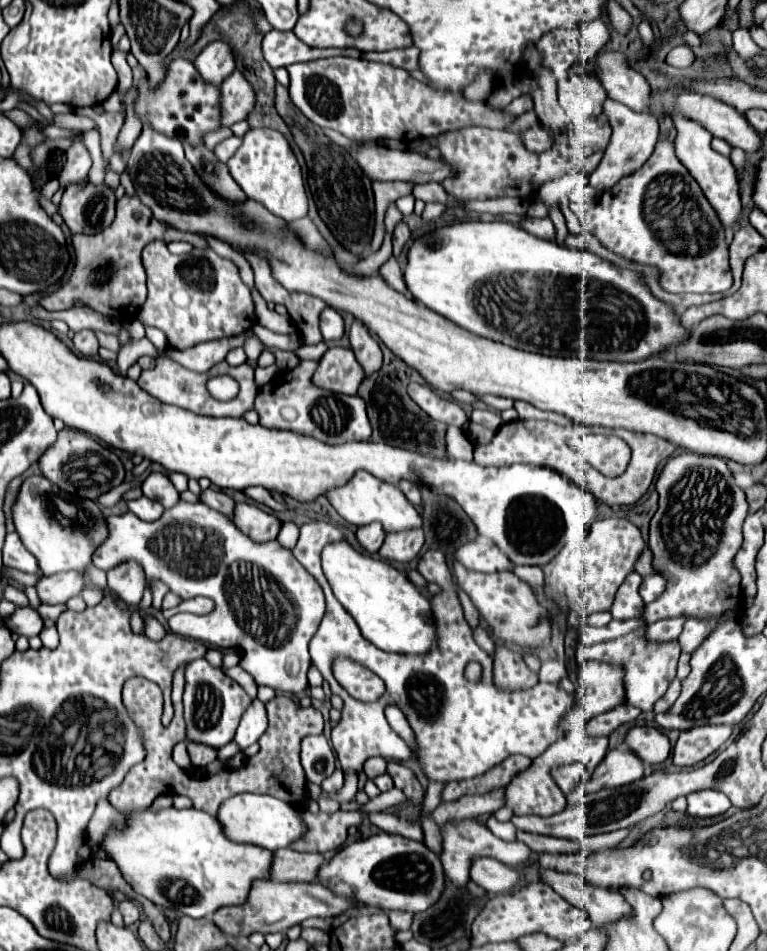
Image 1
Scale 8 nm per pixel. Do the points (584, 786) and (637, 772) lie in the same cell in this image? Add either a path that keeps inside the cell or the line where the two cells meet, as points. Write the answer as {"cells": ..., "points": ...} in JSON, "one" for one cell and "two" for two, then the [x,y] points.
{"cells":"one","points":[[611,780]]}

